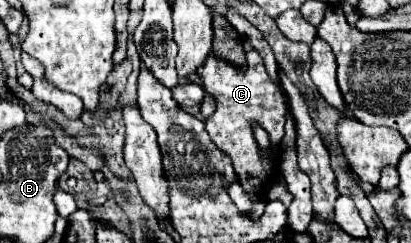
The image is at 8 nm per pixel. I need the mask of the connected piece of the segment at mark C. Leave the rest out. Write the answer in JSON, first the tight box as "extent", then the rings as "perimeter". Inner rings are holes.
{"extent":[200,50,286,220],"perimeter":[[[256,50],[246,52],[248,68],[246,72],[236,70],[232,64],[216,58],[214,54],[208,56],[200,70],[200,80],[204,84],[204,90],[214,98],[216,112],[204,120],[206,132],[210,134],[212,142],[232,160],[234,172],[238,176],[238,182],[242,184],[244,192],[252,200],[252,210],[244,212],[244,216],[252,216],[254,220],[260,220],[264,214],[266,202],[262,194],[268,190],[272,180],[276,180],[276,168],[272,164],[278,164],[280,158],[280,142],[284,136],[284,114],[286,114],[286,100],[276,84],[268,78],[262,58]],[[252,126],[262,126],[268,132],[268,138],[272,140],[272,152],[264,156],[260,152],[260,146],[256,144]]]}

